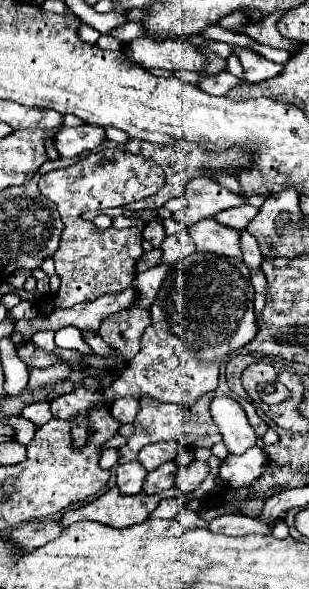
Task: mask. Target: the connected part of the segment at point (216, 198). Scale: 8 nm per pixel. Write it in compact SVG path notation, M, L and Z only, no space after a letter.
M205 176L187 182L183 196L187 200L187 206L175 212L175 220L185 226L193 226L203 218L213 218L217 212L245 204L243 196L231 194L221 184Z

